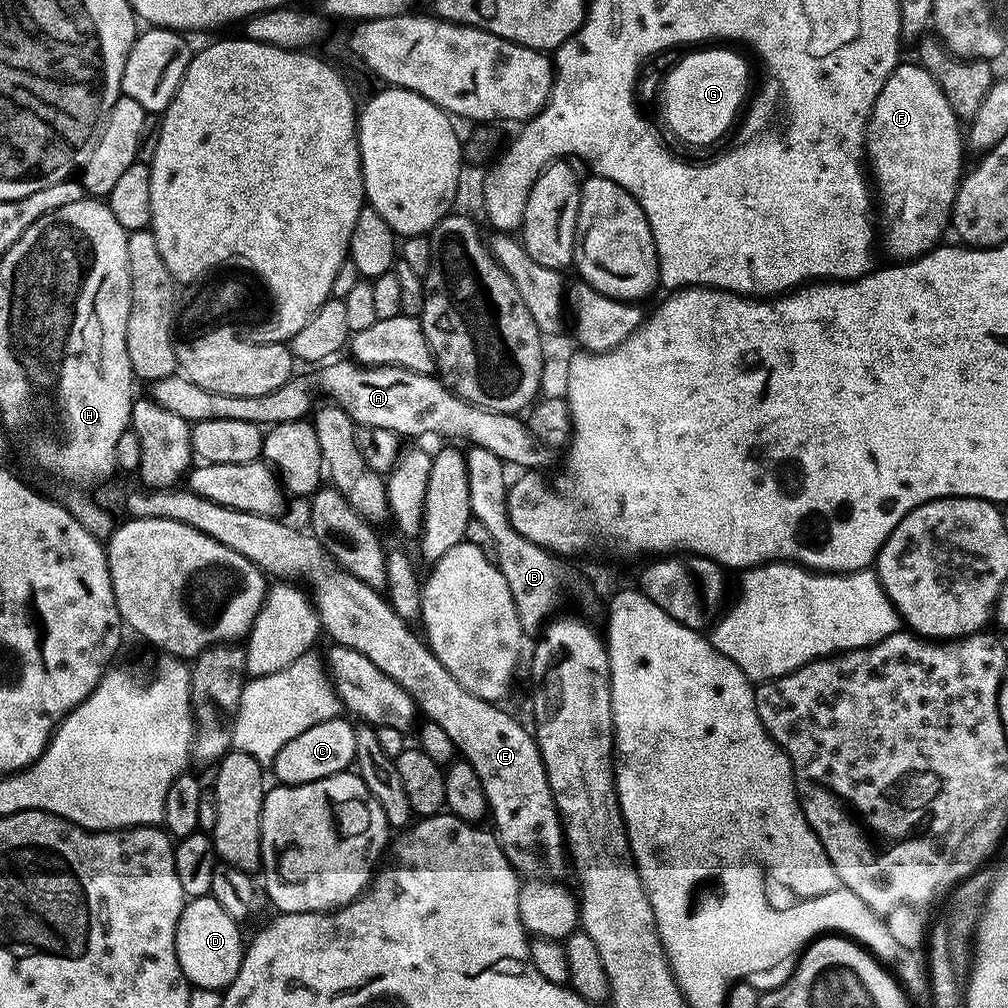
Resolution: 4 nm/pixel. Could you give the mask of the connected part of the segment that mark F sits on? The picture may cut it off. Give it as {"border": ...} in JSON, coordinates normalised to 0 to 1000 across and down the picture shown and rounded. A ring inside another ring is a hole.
{"border":[[[890,63],[887,70],[881,75],[879,85],[875,85],[875,89],[865,106],[865,116],[861,119],[859,132],[859,163],[860,166],[861,163],[865,166],[865,175],[869,178],[870,188],[873,189],[873,198],[877,201],[873,206],[873,226],[877,229],[877,246],[883,253],[889,254],[885,256],[893,260],[900,260],[909,257],[910,254],[916,254],[917,251],[924,250],[926,246],[934,241],[933,233],[936,232],[937,226],[938,230],[944,217],[944,205],[952,188],[954,172],[957,170],[956,151],[958,152],[958,139],[954,131],[952,135],[953,120],[946,113],[938,93],[933,87],[933,82],[912,63],[897,63]]]}

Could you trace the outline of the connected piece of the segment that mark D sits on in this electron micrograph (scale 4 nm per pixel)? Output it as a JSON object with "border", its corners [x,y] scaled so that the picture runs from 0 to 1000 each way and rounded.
{"border":[[[210,888],[192,889],[184,896],[175,920],[175,945],[181,966],[191,981],[207,980],[217,985],[227,980],[238,961],[244,939],[243,930],[238,930],[239,918]]]}

